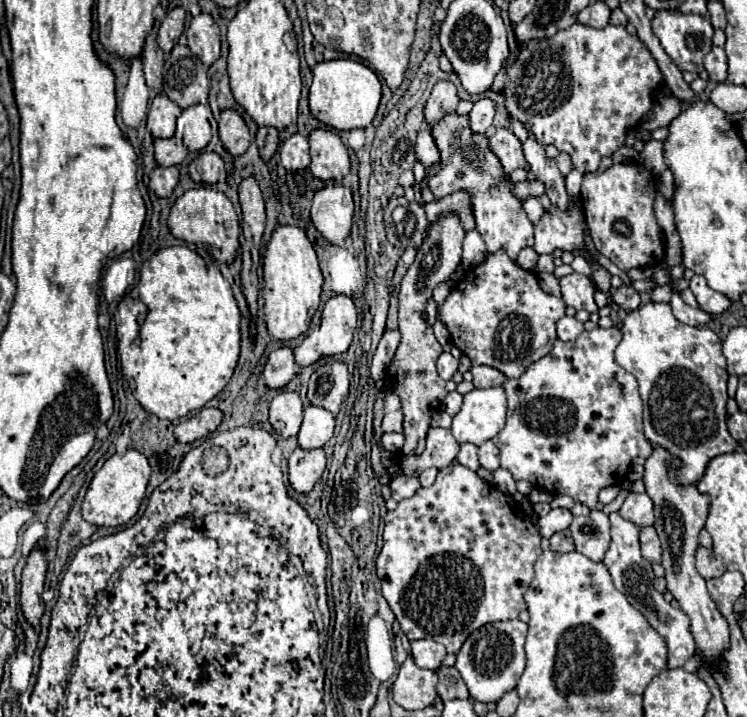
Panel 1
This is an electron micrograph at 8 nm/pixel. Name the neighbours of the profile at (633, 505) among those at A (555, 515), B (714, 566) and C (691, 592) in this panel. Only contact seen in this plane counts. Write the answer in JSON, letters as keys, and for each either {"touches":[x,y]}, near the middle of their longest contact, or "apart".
{"A":"apart","B":"apart","C":{"touches":[653,506]}}

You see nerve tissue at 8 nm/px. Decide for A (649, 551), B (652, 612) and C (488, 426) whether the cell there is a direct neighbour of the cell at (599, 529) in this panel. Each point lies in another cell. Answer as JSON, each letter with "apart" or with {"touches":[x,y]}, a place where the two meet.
{"A":"apart","B":{"touches":[610,537]},"C":"apart"}

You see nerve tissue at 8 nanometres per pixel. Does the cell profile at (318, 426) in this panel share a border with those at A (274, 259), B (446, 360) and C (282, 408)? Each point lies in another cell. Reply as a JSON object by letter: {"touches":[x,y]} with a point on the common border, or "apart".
{"A":"apart","B":"apart","C":{"touches":[301,421]}}

